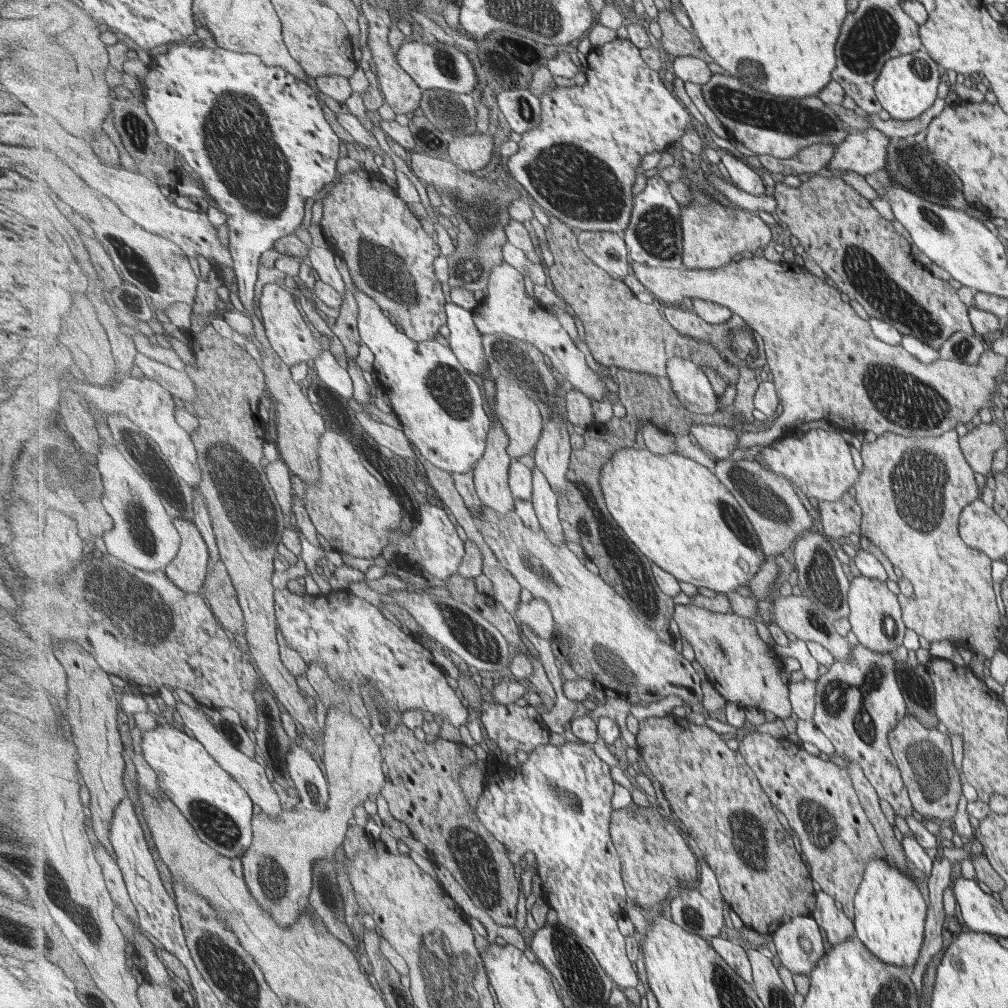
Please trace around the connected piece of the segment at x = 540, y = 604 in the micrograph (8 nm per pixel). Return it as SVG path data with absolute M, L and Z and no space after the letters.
M534 598L530 603L520 603L517 616L520 622L532 626L532 630L546 640L552 641L557 632L555 615L548 600Z

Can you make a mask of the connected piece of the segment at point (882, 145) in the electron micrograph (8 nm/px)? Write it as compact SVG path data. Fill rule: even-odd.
M871 127L868 130L855 130L846 142L838 146L831 166L826 168L829 175L837 170L853 170L863 176L879 174L886 164L886 148L891 137Z

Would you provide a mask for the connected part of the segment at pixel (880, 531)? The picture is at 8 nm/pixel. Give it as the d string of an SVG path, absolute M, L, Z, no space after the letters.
M951 430L950 432L944 432L940 436L933 437L914 437L914 436L902 436L892 431L881 433L878 438L871 443L864 443L861 450L862 458L864 461L864 469L860 474L860 481L856 485L857 499L862 505L864 510L864 523L862 528L865 535L874 545L880 548L880 550L888 557L888 560L892 562L893 566L899 568L902 571L904 577L908 578L914 587L914 594L908 600L906 611L902 614L903 623L905 628L911 628L922 636L924 640L928 642L940 642L940 640L952 641L957 639L958 645L965 646L968 649L979 651L986 656L989 661L1000 648L1002 648L1002 638L1004 638L1004 627L998 620L998 606L996 606L996 596L994 596L994 590L992 590L992 560L991 557L986 556L983 552L972 548L964 540L959 532L959 518L962 514L964 507L968 504L975 502L978 498L978 484L974 480L974 472L968 465L965 456L962 456L960 452L960 446L958 446L958 434Z

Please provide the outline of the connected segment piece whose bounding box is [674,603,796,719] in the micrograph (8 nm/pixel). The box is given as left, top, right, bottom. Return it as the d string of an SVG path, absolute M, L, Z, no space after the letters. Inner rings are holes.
M693 603L677 605L674 617L681 634L693 645L696 663L728 702L770 710L781 719L796 715L791 684L782 680L782 658L762 640L756 620L714 612Z

